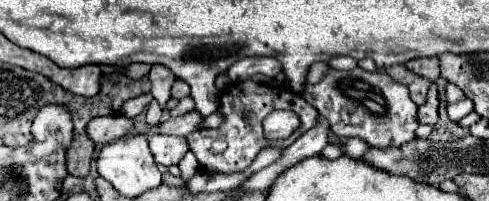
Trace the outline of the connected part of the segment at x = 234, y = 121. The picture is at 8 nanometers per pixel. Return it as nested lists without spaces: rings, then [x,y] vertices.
[[[240,81],[236,85],[230,85],[222,93],[218,107],[218,111],[222,111],[226,115],[224,125],[220,125],[216,129],[194,131],[186,137],[190,151],[196,155],[198,163],[200,163],[200,169],[208,171],[208,173],[236,173],[236,171],[248,169],[252,165],[252,161],[256,159],[258,151],[262,147],[270,145],[270,141],[264,137],[262,121],[268,113],[272,113],[276,109],[290,109],[296,115],[300,115],[300,127],[294,131],[294,135],[288,137],[290,143],[316,125],[318,113],[314,111],[314,107],[308,105],[308,101],[304,101],[302,95],[292,93],[290,89],[256,83],[256,81]]]

